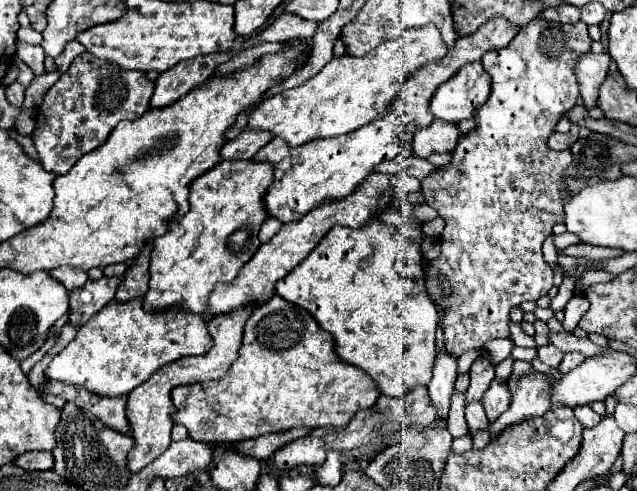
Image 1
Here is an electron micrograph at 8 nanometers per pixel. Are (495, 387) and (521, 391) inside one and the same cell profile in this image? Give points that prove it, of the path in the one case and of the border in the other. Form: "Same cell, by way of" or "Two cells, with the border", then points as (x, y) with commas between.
Two cells, with the border (491, 423), (494, 422), (494, 420), (497, 420), (498, 416), (500, 416), (500, 414), (503, 414), (509, 408), (511, 394), (507, 383)

